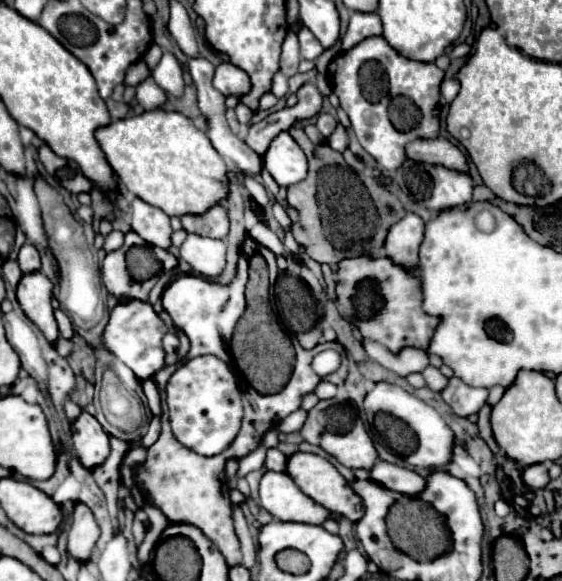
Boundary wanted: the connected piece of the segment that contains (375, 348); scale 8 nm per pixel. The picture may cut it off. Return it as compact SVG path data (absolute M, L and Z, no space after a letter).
M364 340L362 344L364 344L366 354L374 362L378 362L384 368L396 372L398 376L408 376L412 372L422 372L428 366L428 354L424 350L406 346L406 350L400 350L398 354L394 354L388 346L382 346L382 342Z

